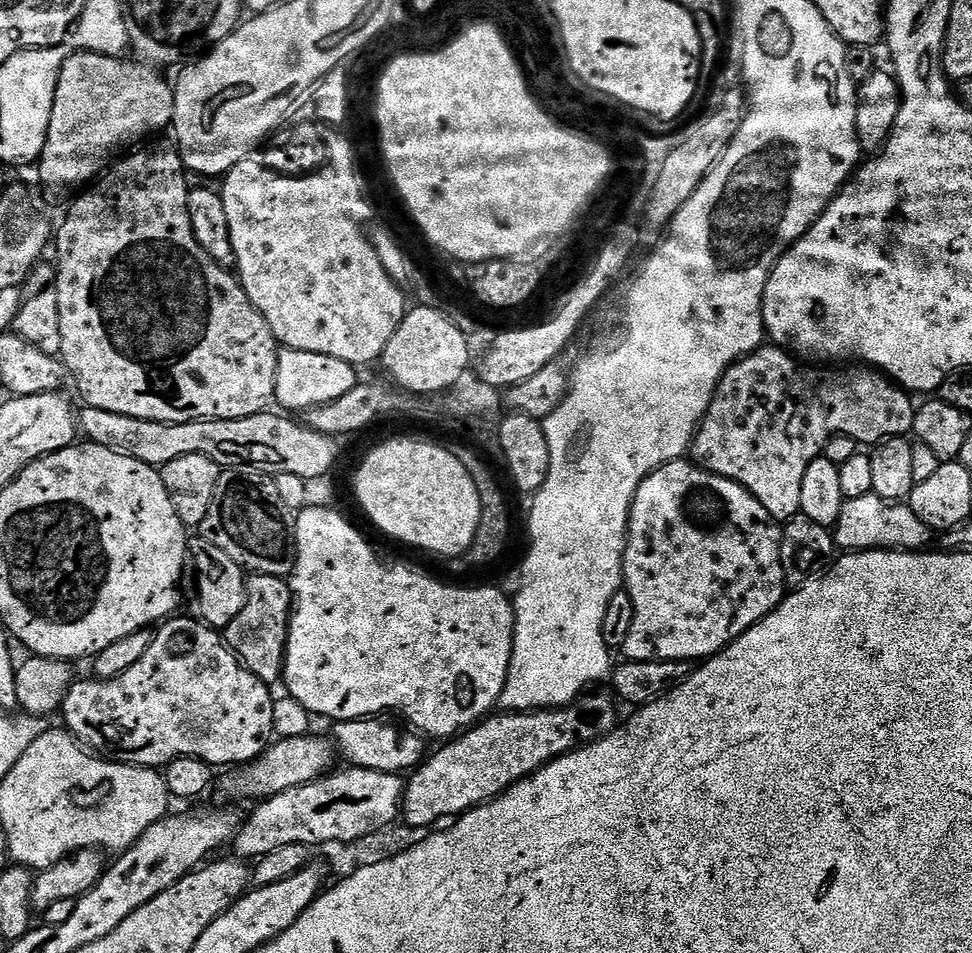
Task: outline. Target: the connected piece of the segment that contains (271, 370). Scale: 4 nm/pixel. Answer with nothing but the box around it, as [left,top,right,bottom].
[54,147,282,424]

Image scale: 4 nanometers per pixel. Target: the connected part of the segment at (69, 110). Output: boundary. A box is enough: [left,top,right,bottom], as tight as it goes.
[38,50,178,196]

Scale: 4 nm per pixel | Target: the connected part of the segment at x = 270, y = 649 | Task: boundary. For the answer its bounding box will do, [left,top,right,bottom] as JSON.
[222,572,292,686]

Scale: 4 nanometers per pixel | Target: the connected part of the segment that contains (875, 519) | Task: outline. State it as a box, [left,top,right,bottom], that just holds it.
[834,494,934,550]

